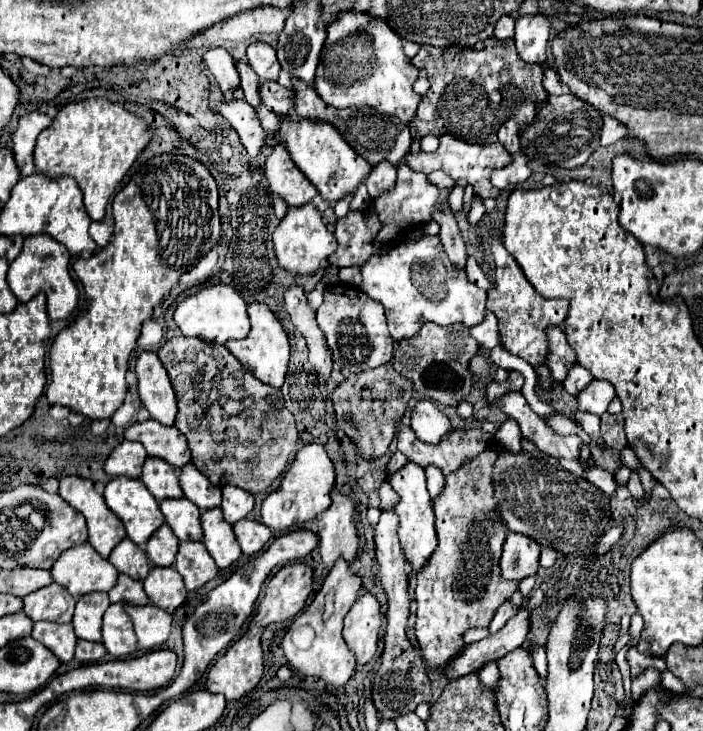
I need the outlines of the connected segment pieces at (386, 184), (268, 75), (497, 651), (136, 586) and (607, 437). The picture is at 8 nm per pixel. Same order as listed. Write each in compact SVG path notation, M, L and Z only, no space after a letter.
M380 162L374 166L370 176L366 178L366 188L370 192L370 198L376 200L380 194L392 190L396 184L396 168L390 166L390 162Z
M254 42L248 46L248 62L254 68L254 72L258 74L258 78L262 82L266 80L278 80L280 74L280 64L276 60L276 50L266 44L266 42Z
M520 608L520 612L508 620L504 630L500 630L498 634L490 634L486 640L468 644L462 654L458 654L458 658L454 658L454 662L450 662L450 666L446 666L442 672L448 678L460 678L480 670L490 660L500 660L504 654L522 646L526 634L530 632L530 620L532 614Z
M120 574L118 576L118 582L116 586L108 592L110 596L110 602L116 604L116 602L124 602L124 604L134 604L134 606L144 606L148 604L148 596L142 588L142 582L126 576L126 574Z
M604 414L602 416L602 436L604 436L604 442L620 452L628 446L628 440L626 440L626 432L624 432L624 416L622 414Z

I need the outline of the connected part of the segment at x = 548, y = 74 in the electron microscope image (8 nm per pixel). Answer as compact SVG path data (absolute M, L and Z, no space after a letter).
M548 68L544 72L544 88L548 90L548 94L562 94L564 92L564 86L560 84L558 72L554 68Z

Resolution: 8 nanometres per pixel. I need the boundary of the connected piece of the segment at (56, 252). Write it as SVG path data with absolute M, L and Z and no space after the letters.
M34 234L24 240L20 256L14 262L10 262L8 284L16 294L18 302L28 302L34 294L46 292L48 316L52 320L64 320L66 316L70 316L78 302L78 288L70 276L70 254L66 246L62 246L48 234Z

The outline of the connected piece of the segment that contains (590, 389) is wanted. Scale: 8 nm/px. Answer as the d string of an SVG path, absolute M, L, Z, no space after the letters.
M592 380L580 394L578 394L578 408L582 412L592 412L592 414L604 414L608 410L608 404L614 398L614 386L604 380Z

